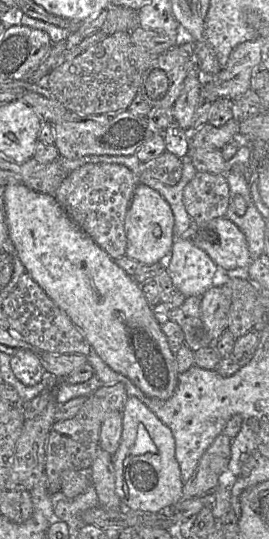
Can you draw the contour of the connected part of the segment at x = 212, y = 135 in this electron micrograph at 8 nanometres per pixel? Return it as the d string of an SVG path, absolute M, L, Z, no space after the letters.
M234 118L220 127L206 123L189 134L189 150L198 148L221 150L236 135L240 135L239 126L240 122Z

